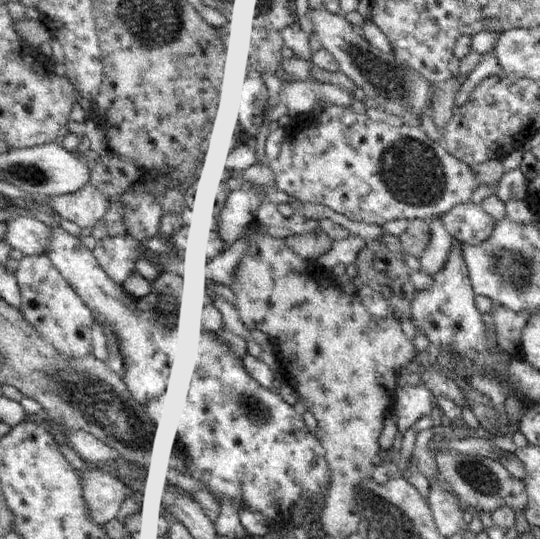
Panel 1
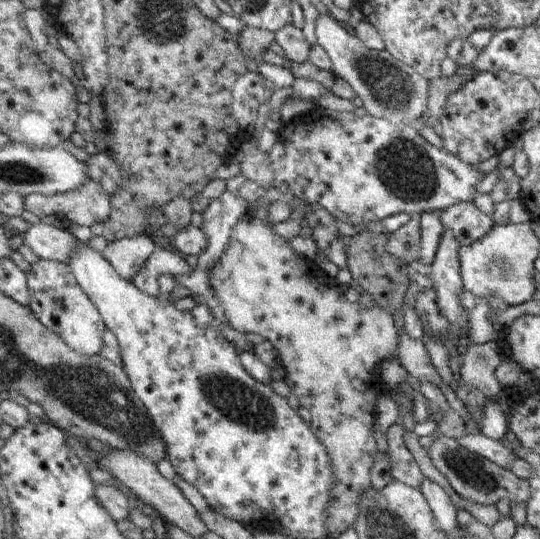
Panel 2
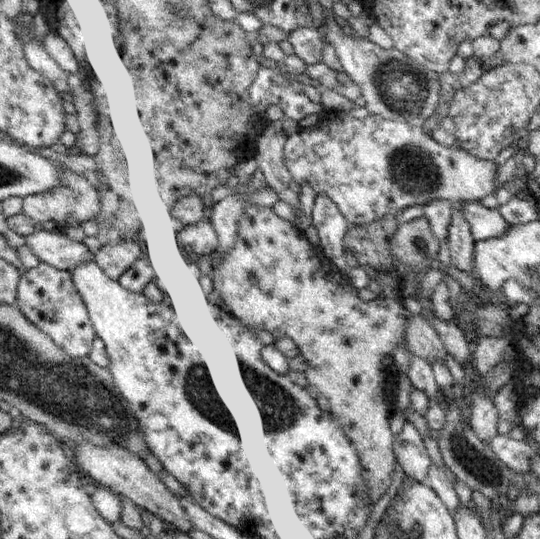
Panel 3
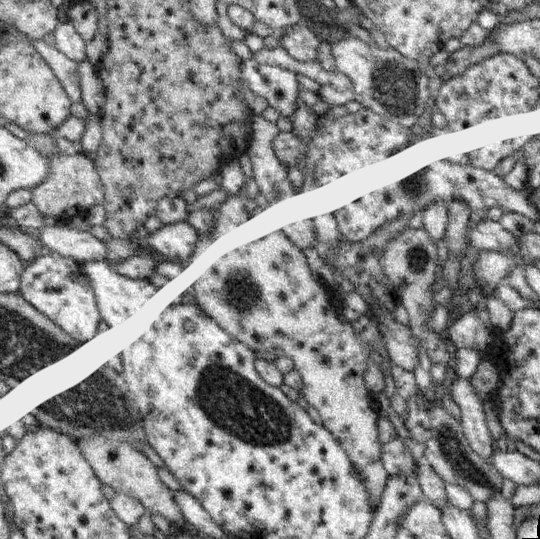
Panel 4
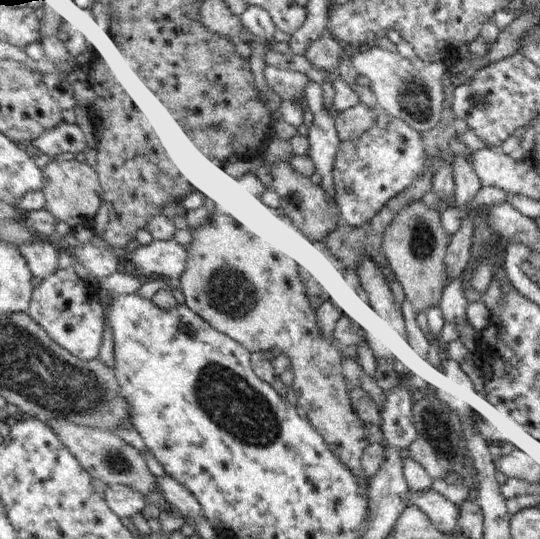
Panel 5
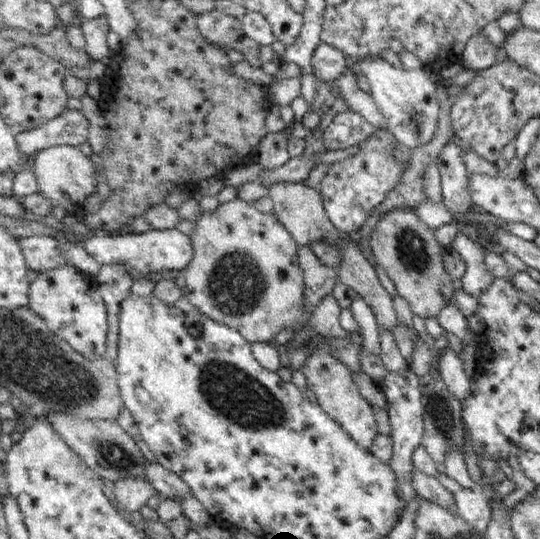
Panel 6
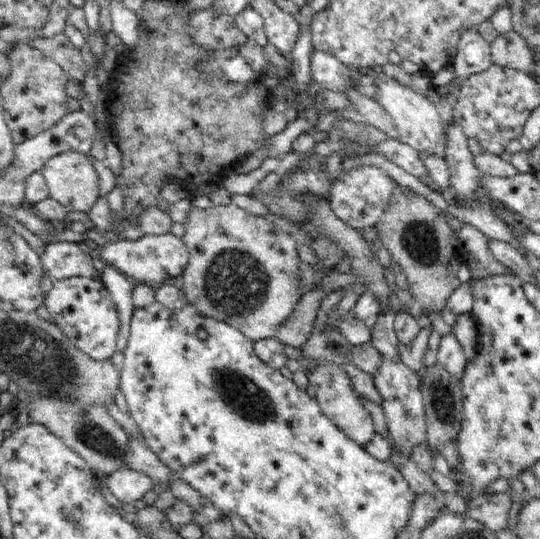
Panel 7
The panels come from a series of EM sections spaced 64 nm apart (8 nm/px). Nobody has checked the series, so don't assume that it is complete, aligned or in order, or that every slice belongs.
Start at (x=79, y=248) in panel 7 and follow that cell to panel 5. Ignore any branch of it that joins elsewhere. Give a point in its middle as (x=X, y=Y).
(x=43, y=260)

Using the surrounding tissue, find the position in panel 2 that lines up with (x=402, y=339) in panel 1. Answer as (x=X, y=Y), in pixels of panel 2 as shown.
(x=393, y=337)

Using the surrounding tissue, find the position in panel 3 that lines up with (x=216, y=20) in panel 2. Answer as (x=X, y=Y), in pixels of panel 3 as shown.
(x=228, y=15)

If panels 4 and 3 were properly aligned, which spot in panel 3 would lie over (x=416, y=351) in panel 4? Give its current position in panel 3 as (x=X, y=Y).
(x=429, y=335)

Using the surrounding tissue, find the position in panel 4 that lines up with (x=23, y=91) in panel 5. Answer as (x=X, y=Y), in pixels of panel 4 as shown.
(x=35, y=81)

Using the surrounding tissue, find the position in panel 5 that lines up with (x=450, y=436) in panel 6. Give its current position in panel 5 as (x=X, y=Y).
(x=444, y=440)

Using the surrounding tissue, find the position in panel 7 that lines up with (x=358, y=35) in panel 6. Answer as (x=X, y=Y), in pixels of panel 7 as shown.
(x=350, y=41)

